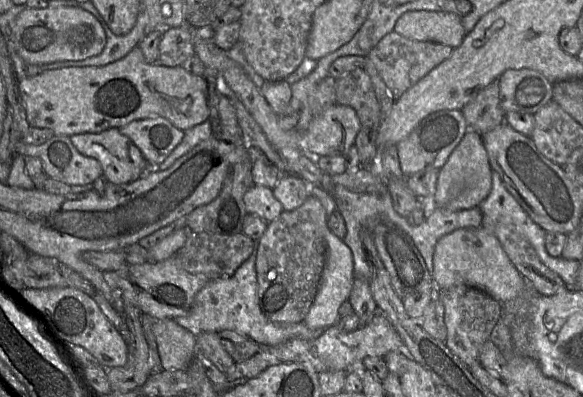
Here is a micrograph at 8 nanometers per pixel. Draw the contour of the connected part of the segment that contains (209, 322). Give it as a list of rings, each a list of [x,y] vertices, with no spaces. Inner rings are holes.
[[[254,242],[253,246],[252,254],[233,275],[209,280],[196,294],[189,313],[185,316],[178,316],[173,320],[190,331],[196,338],[205,332],[220,332],[222,330],[230,330],[246,335],[261,346],[278,345],[295,338],[302,340],[318,338],[325,329],[309,329],[304,322],[273,322],[264,315],[257,297],[255,261],[258,242]]]

